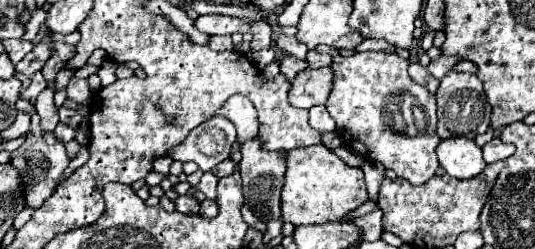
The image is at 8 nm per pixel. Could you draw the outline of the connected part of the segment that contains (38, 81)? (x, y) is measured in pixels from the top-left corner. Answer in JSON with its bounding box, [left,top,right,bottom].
[23,73,47,101]

